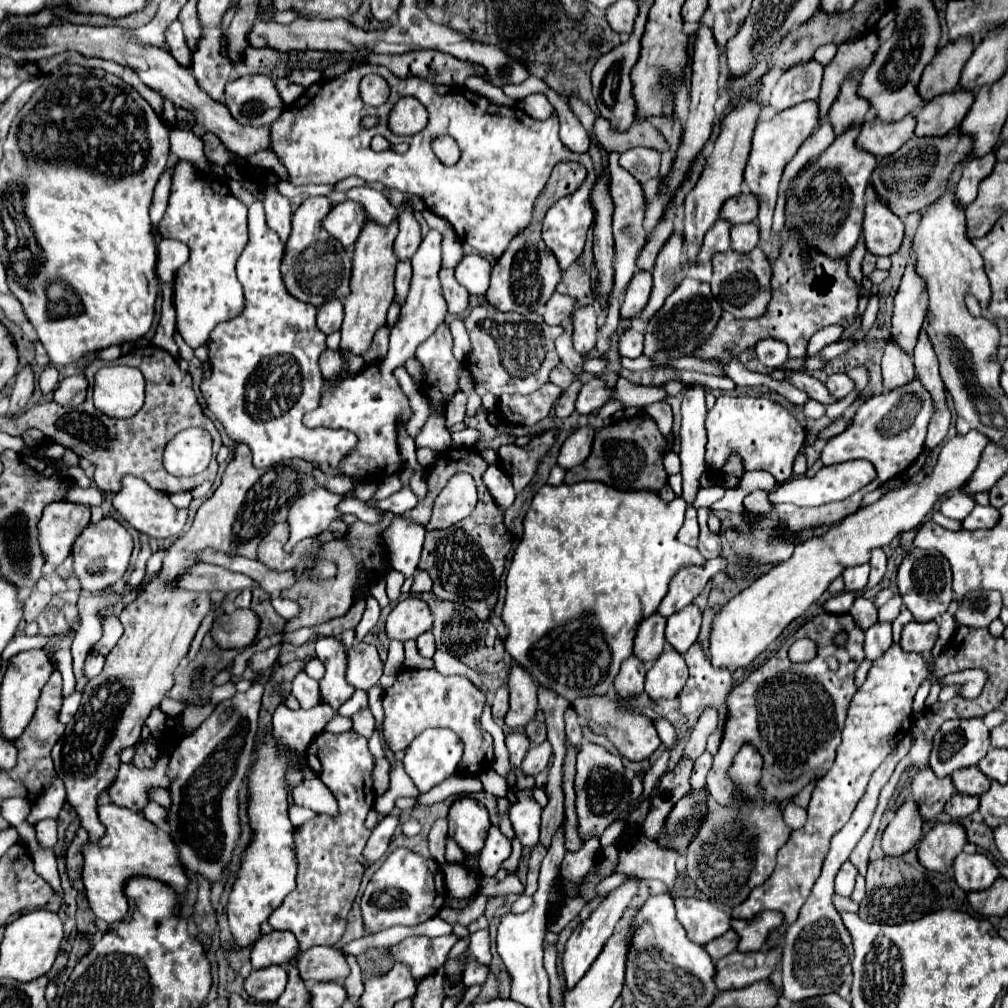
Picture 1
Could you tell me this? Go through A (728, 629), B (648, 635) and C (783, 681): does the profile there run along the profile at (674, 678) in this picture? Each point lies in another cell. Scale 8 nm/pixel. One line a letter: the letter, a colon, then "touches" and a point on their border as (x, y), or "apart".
A: apart
B: touches (658, 657)
C: apart

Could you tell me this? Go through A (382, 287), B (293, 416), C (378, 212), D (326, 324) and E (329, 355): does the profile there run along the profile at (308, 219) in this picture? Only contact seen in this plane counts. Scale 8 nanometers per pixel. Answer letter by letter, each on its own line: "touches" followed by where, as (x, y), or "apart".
A: touches (350, 276)
B: touches (285, 286)
C: apart
D: touches (329, 300)
E: apart

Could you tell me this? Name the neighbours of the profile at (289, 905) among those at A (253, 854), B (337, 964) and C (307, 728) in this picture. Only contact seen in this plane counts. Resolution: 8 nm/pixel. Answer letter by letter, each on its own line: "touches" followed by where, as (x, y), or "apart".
A: touches (295, 876)
B: touches (317, 945)
C: touches (312, 741)

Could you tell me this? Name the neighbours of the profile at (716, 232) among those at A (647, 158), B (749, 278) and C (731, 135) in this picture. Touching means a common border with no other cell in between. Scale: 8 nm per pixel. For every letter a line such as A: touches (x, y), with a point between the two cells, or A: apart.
A: apart
B: touches (718, 251)
C: touches (703, 240)

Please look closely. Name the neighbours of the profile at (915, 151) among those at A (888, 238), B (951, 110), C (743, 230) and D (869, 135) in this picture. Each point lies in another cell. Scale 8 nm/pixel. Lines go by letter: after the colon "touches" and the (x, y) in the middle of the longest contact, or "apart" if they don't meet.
A: touches (890, 209)
B: touches (935, 136)
C: apart
D: touches (898, 149)

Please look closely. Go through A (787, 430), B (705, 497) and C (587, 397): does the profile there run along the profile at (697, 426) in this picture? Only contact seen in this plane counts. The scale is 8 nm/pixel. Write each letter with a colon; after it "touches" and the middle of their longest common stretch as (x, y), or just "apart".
A: touches (706, 441)
B: touches (696, 495)
C: apart

